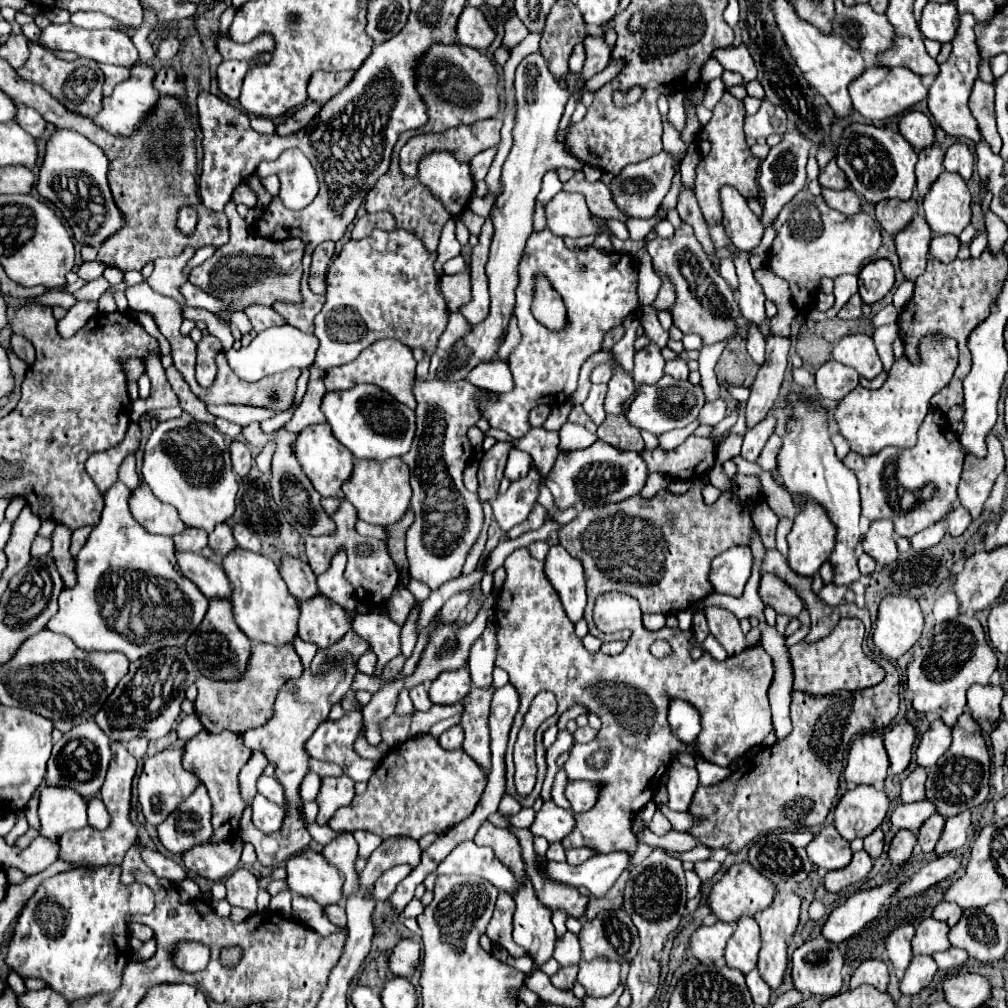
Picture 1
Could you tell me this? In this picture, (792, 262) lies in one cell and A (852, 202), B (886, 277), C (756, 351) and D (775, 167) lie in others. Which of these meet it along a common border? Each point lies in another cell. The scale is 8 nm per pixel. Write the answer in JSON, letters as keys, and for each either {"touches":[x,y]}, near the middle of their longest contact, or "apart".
{"A":{"touches":[839,211]},"B":{"touches":[864,265]},"C":"apart","D":{"touches":[786,203]}}

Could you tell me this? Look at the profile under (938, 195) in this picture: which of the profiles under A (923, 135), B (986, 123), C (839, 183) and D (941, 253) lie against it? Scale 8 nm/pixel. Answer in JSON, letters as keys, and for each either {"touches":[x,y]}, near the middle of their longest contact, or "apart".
{"A":"apart","B":"apart","C":"apart","D":{"touches":[946,233]}}

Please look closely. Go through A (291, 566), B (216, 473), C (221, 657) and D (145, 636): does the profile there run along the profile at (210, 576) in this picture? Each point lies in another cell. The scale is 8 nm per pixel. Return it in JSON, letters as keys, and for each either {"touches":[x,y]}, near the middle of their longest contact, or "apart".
{"A":"apart","B":"apart","C":{"touches":[219,597]},"D":{"touches":[194,583]}}

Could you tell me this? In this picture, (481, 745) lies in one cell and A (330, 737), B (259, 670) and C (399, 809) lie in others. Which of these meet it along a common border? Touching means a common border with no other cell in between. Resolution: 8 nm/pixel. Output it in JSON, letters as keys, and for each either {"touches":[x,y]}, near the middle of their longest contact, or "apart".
{"A":"apart","B":"apart","C":{"touches":[474,760]}}

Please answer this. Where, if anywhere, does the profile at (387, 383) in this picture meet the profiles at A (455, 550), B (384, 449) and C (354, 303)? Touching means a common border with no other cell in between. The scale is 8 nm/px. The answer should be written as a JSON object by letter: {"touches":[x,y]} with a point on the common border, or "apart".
{"A":{"touches":[414,395]},"B":{"touches":[379,387]},"C":{"touches":[367,347]}}

